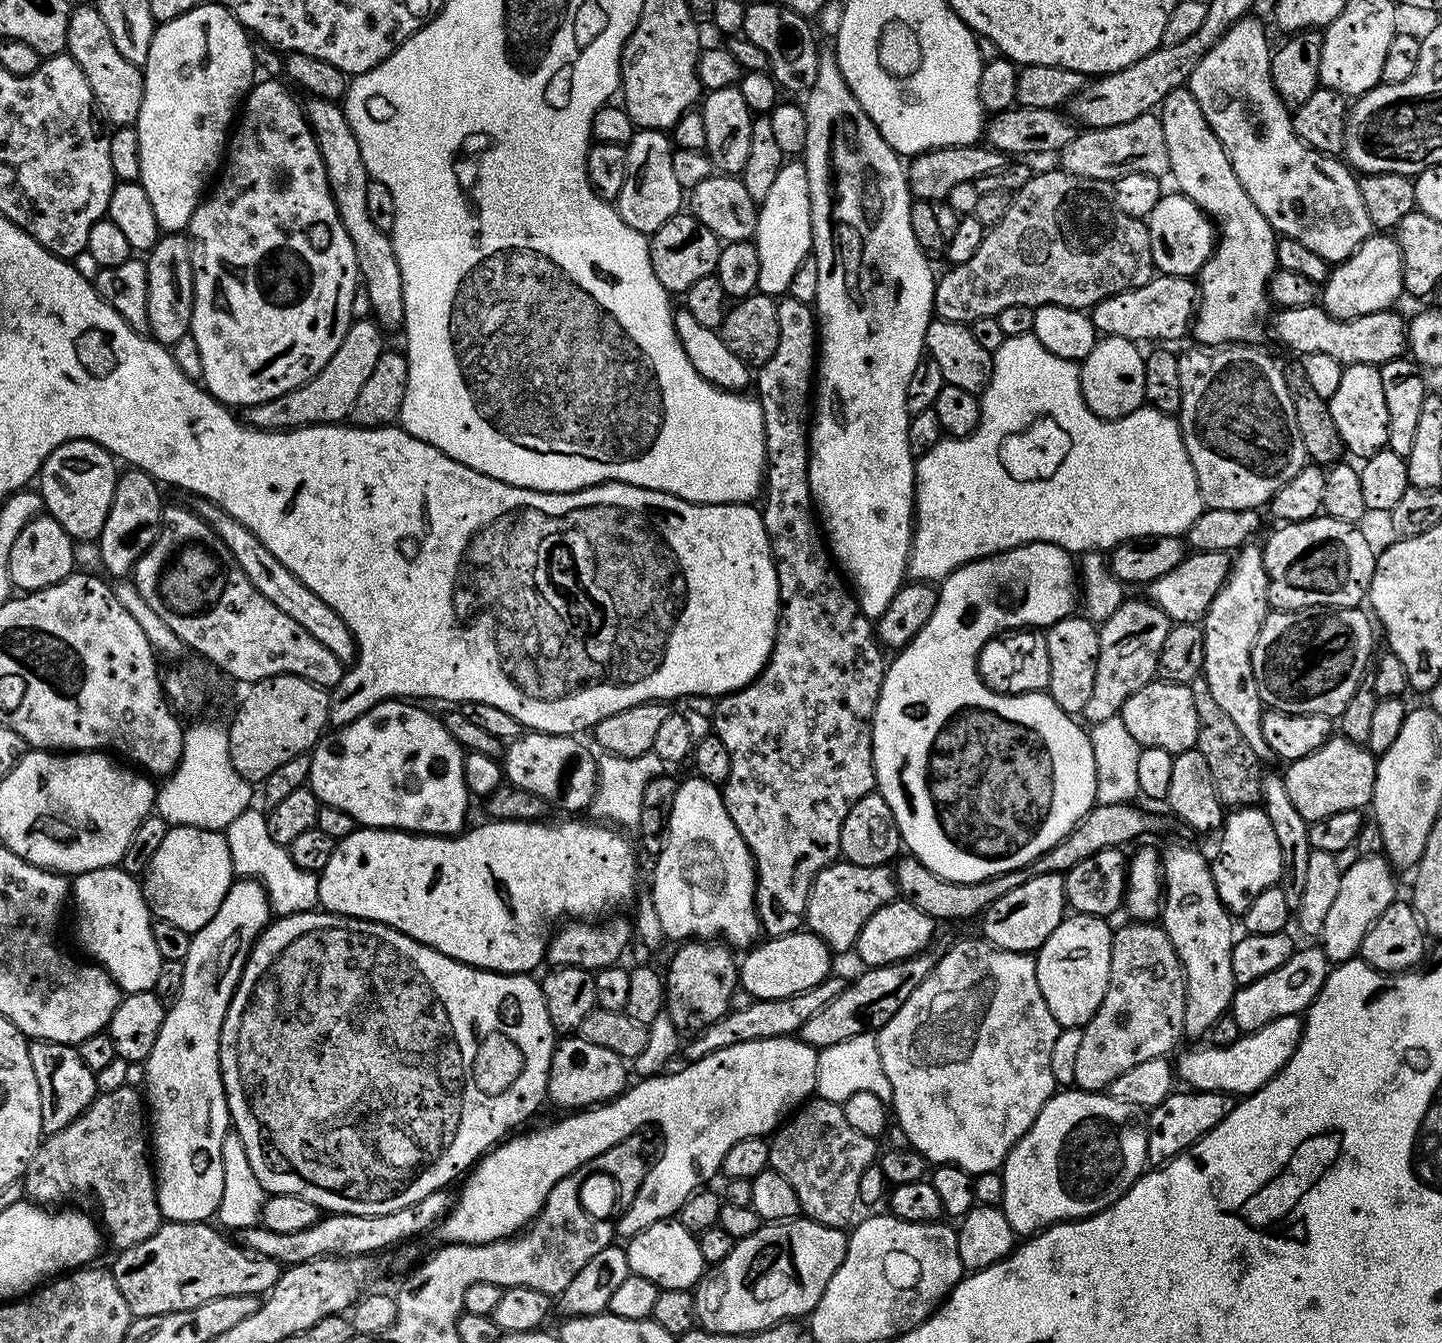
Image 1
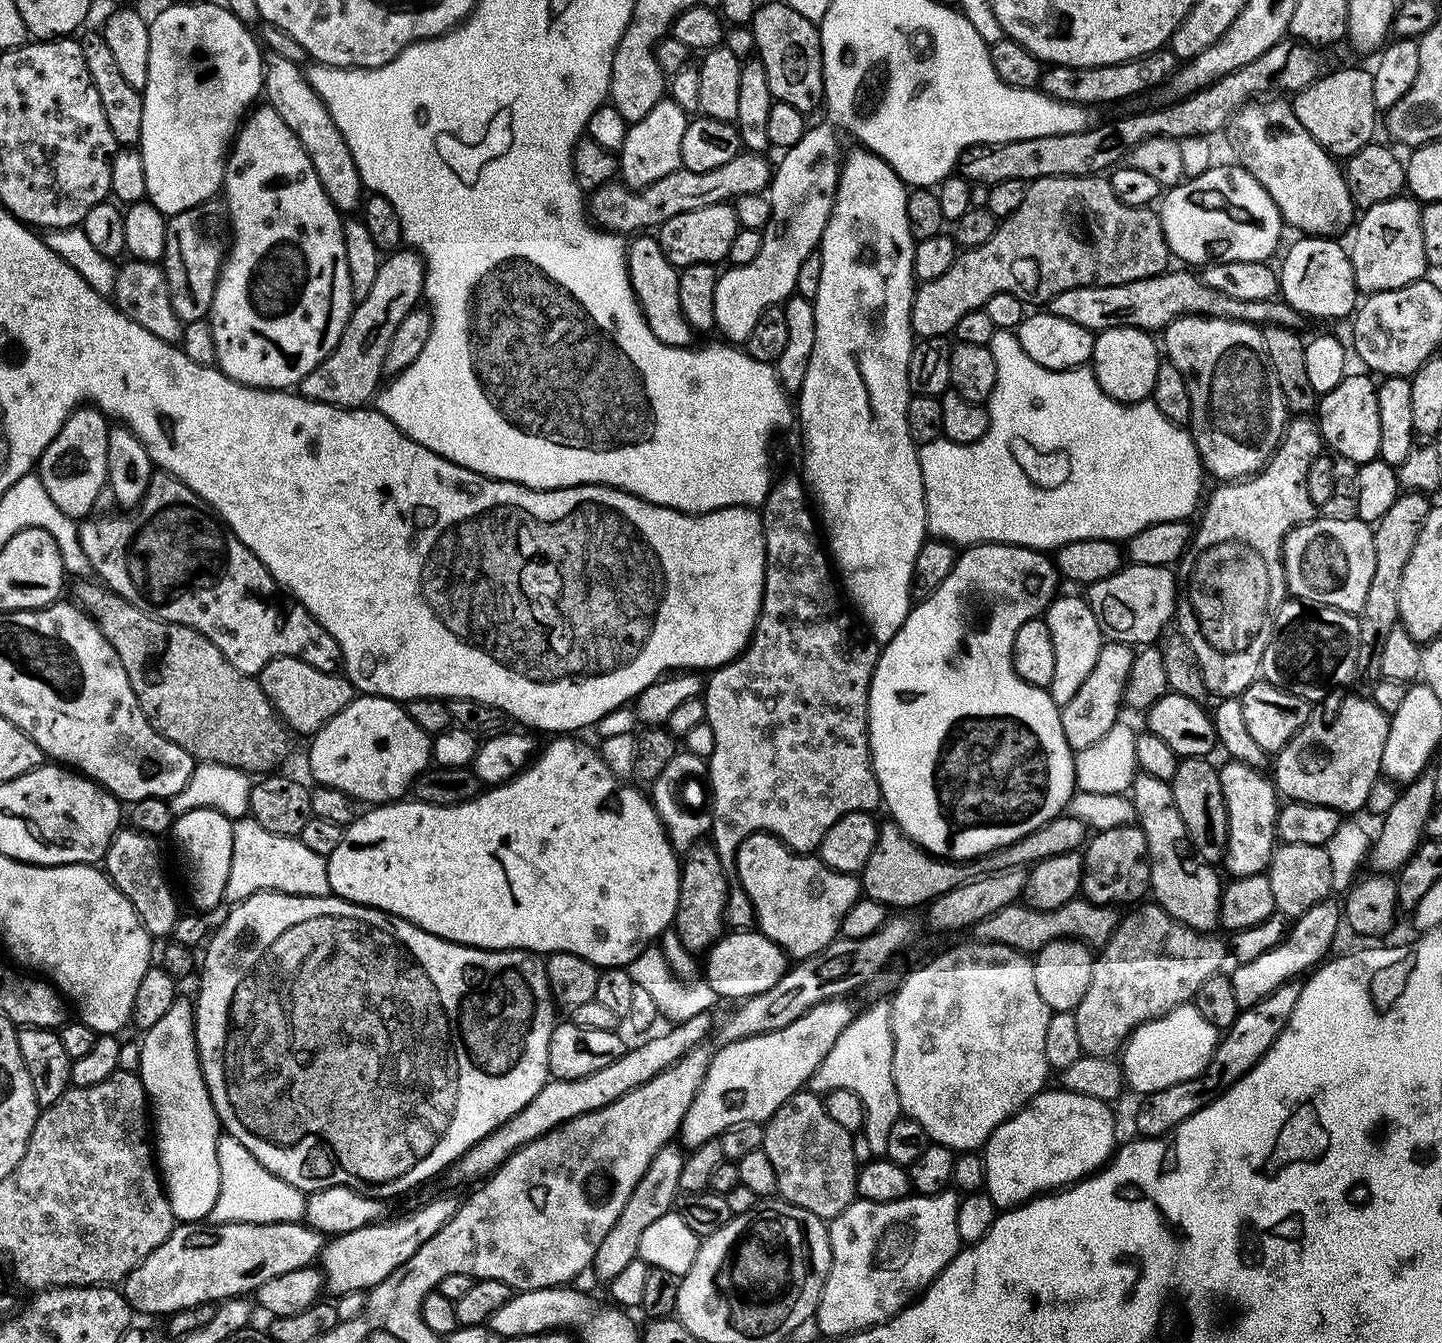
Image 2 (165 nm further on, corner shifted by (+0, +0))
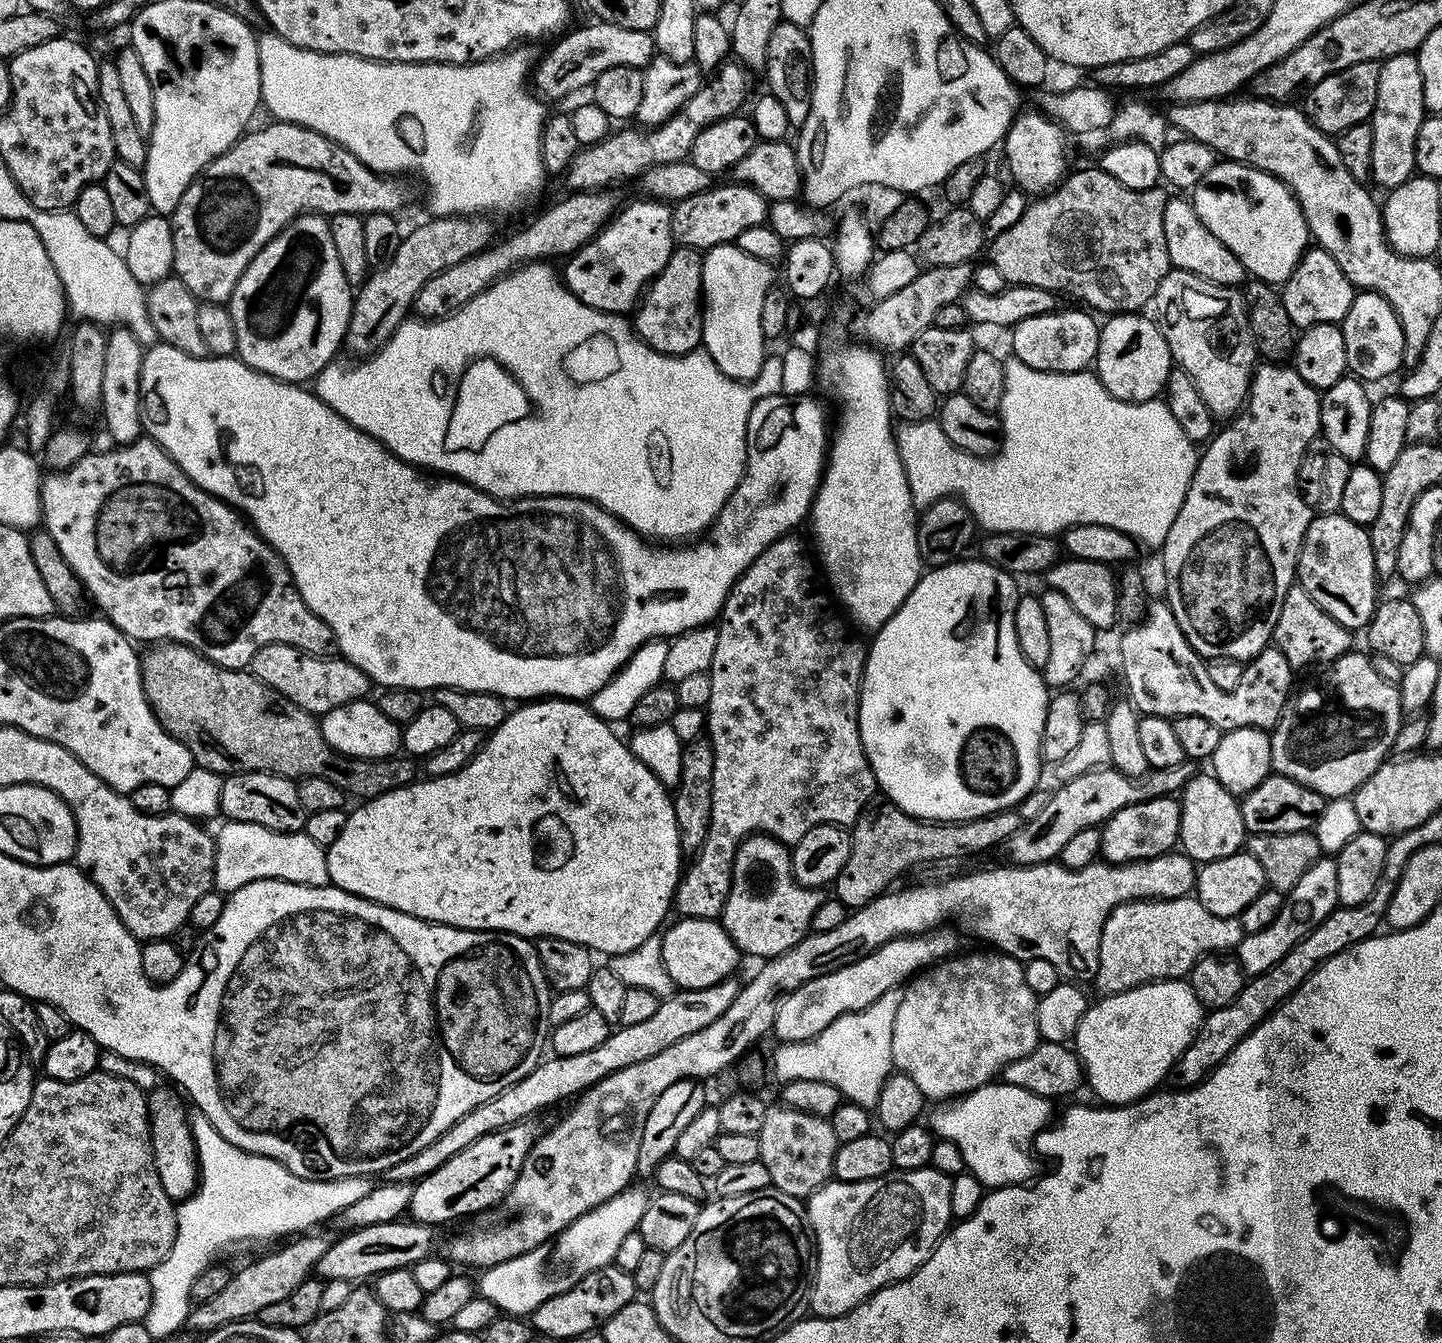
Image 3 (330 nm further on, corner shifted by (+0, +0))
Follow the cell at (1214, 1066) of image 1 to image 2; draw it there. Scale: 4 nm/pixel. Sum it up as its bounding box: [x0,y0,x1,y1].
[1122,1002,1218,1094]

